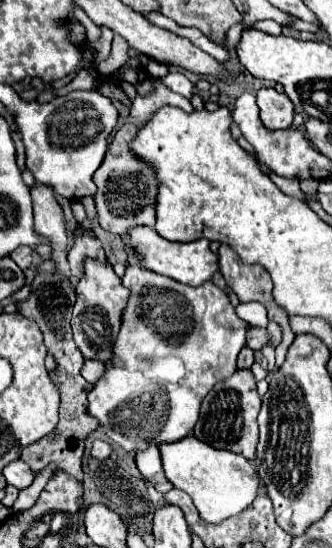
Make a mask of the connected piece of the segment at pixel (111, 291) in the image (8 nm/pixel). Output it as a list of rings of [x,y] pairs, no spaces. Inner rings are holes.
[[[85,258],[83,276],[75,284],[75,292],[77,302],[73,306],[73,322],[71,322],[75,344],[85,358],[105,362],[111,358],[111,348],[121,324],[121,310],[125,308],[129,290],[125,290],[121,278],[113,272],[113,266],[109,262],[97,262],[95,258]]]

